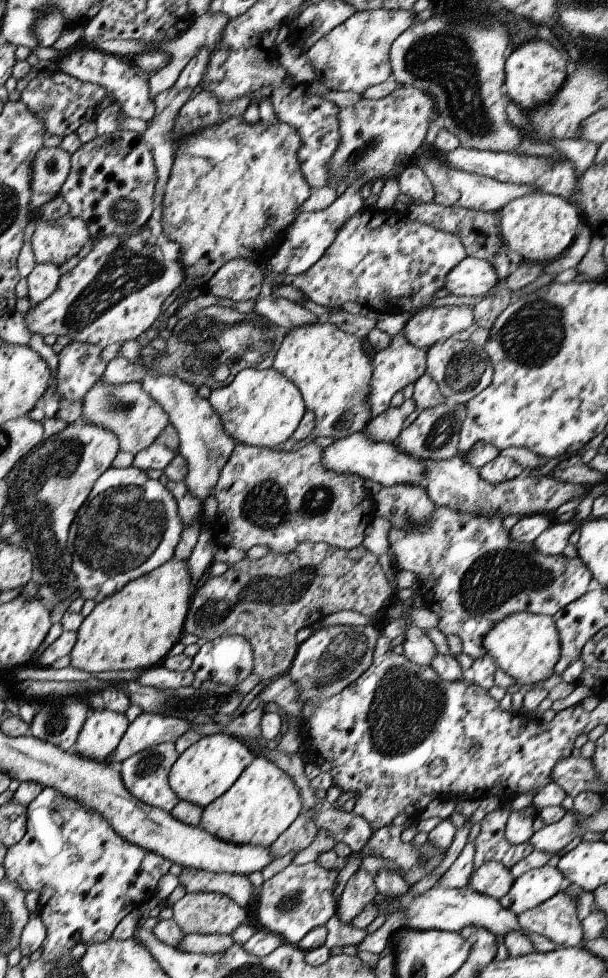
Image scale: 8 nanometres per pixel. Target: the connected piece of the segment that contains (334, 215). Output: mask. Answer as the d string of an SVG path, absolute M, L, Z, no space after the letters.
M356 177L348 185L347 190L342 192L340 197L325 210L298 214L295 222L286 230L284 240L277 247L275 254L269 258L266 269L277 274L298 277L304 275L312 266L315 266L336 239L336 232L342 227L342 224L363 208L364 199L361 196L363 186L361 178Z

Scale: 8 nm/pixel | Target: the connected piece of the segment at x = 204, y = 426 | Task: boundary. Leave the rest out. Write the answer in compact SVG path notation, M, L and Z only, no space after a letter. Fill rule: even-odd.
M148 369L143 378L138 381L141 388L167 413L169 423L176 430L179 437L178 452L188 464L188 475L185 477L187 490L191 495L204 502L213 493L220 477L221 469L230 459L237 443L222 425L220 416L212 409L206 398L198 396L197 389L189 383L179 380L168 373L153 372ZM214 450L222 450L222 454L212 458Z

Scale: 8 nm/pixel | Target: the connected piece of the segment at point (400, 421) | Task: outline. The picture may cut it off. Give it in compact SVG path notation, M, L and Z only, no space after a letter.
M413 399L405 402L397 408L390 406L381 416L370 420L365 430L372 441L383 441L384 443L396 443L398 436L402 433L406 418L416 410L417 405Z

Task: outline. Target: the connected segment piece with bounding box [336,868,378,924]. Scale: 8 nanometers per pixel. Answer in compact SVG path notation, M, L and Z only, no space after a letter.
M359 870L348 880L338 906L338 917L351 924L352 919L364 910L372 900L377 900L374 876L366 870Z

